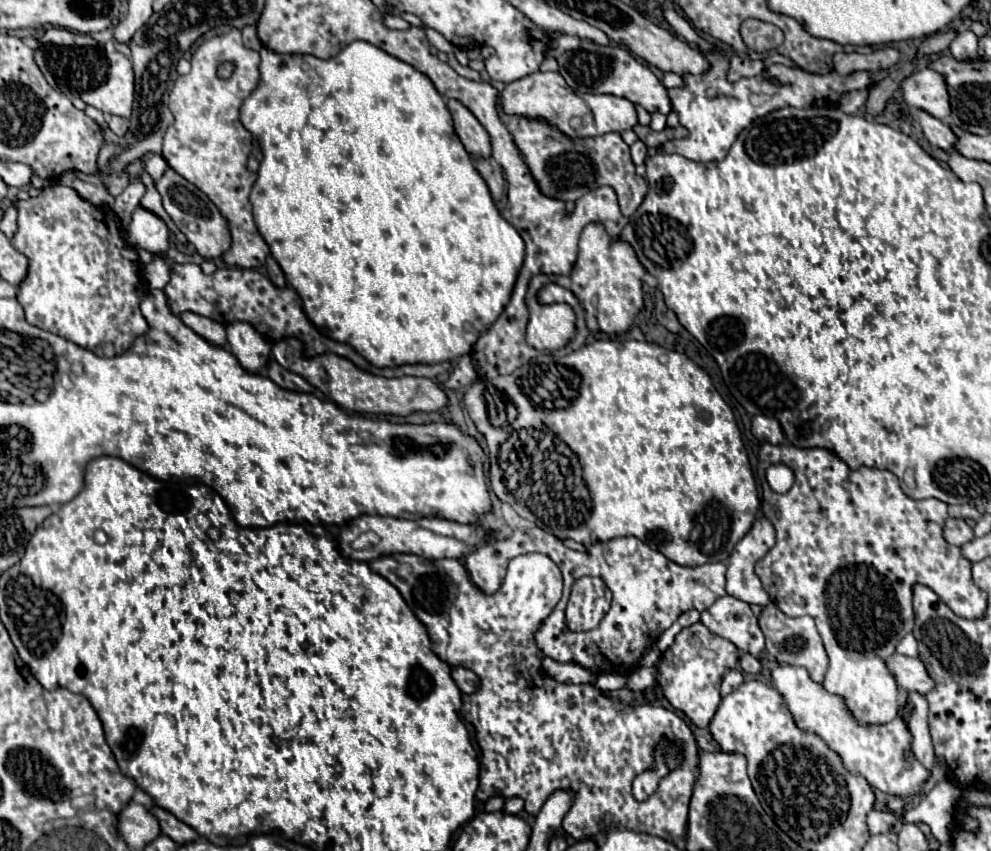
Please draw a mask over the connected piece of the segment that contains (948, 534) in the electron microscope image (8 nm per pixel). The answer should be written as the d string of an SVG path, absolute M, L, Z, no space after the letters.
M947 518L943 526L943 536L953 546L963 546L965 542L973 540L973 530L961 518Z

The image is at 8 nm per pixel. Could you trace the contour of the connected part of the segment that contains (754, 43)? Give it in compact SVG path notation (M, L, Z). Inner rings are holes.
M751 18L741 24L741 36L747 48L755 52L775 50L783 42L783 32L777 26L761 20L751 20Z

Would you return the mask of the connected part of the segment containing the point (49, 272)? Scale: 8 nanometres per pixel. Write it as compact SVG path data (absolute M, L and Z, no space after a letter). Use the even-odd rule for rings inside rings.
M55 184L45 188L37 198L19 200L17 226L11 244L29 260L29 274L17 290L17 300L23 306L29 324L107 358L123 354L137 336L147 332L147 322L139 312L139 304L148 293L139 291L145 288L139 278L141 262L133 246L121 236L121 224L111 210L95 208L79 198L73 188ZM101 334L105 340L103 344L97 342Z

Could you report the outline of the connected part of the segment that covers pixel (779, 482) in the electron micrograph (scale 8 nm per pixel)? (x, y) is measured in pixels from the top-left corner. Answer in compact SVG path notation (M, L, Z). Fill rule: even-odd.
M779 464L779 466L767 470L767 482L775 492L779 492L779 494L787 492L793 484L793 472L787 466Z

